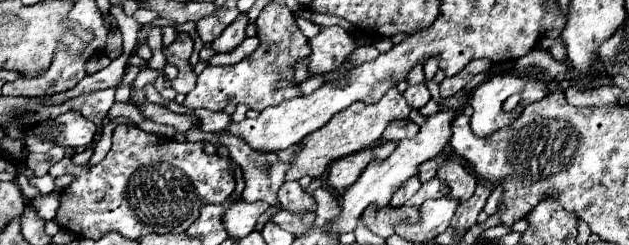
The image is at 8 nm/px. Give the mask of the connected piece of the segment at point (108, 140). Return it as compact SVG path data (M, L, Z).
M118 117L110 121L108 125L104 126L101 139L93 149L93 156L88 165L96 165L105 158L112 146L112 133L115 127L120 124L135 125L129 118Z

